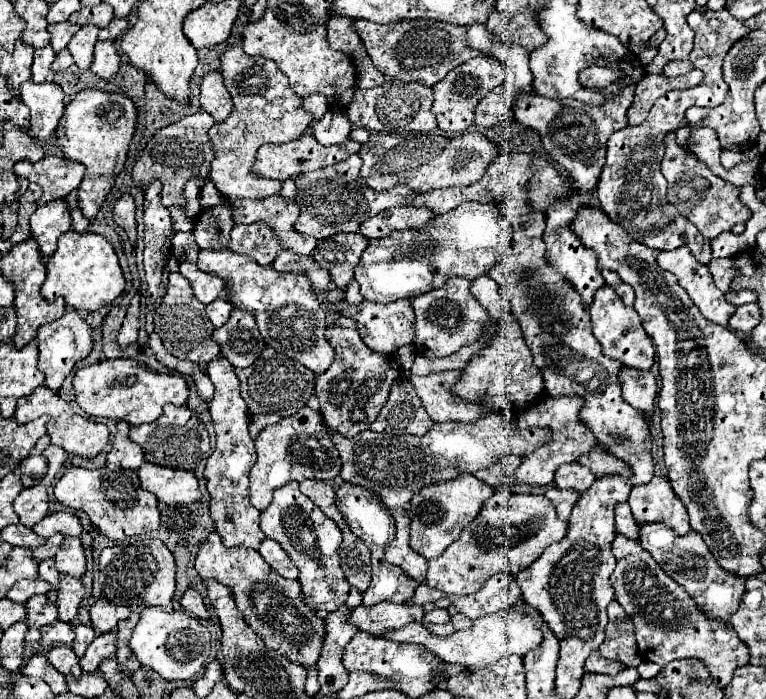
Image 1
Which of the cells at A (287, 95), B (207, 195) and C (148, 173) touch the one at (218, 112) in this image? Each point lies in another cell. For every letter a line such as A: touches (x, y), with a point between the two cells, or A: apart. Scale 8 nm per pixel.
A: touches (229, 95)
B: apart
C: touches (208, 113)

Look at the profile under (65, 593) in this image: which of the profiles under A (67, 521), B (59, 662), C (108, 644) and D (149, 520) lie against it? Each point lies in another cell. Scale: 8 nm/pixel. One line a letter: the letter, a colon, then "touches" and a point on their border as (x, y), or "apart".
A: apart
B: apart
C: apart
D: apart

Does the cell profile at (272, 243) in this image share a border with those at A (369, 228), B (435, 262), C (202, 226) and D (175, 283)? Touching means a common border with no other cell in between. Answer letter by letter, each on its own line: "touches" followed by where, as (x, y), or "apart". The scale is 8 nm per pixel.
A: apart
B: apart
C: touches (229, 236)
D: apart

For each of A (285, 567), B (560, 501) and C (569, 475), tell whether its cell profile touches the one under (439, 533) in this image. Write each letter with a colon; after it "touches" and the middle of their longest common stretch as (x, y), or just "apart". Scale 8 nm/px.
A: apart
B: apart
C: apart

